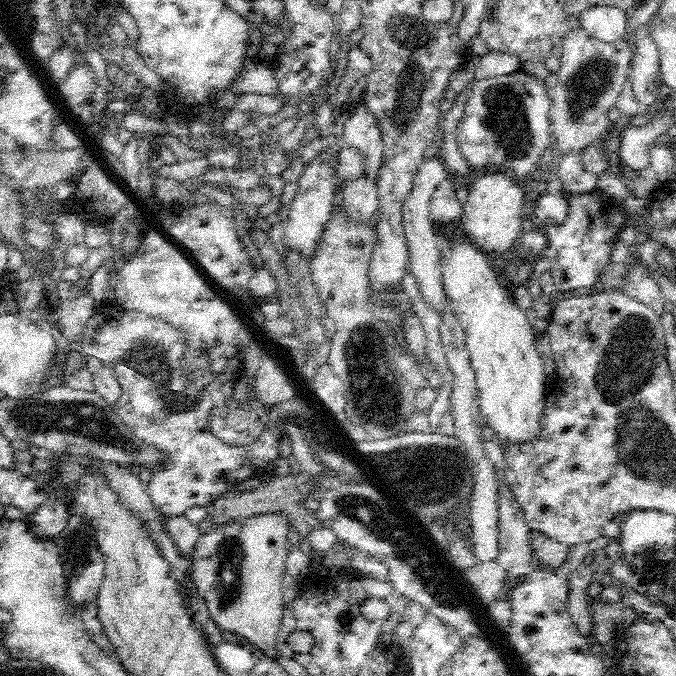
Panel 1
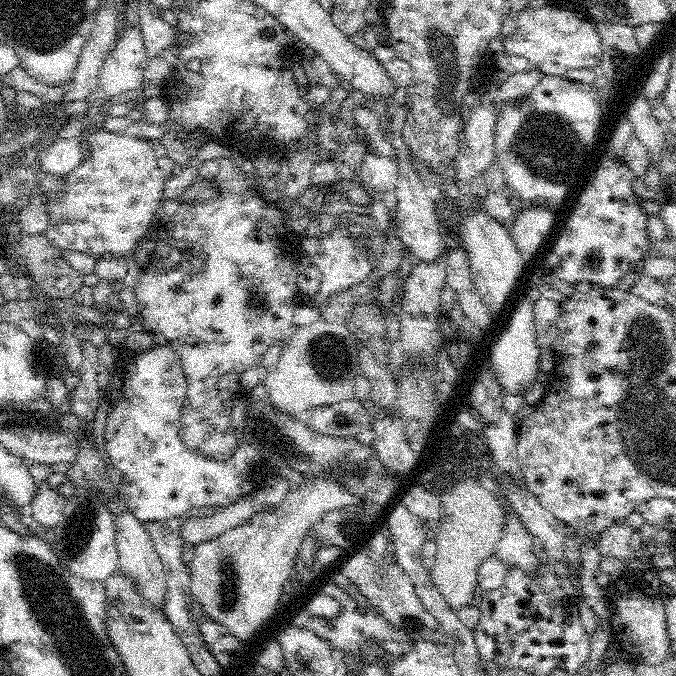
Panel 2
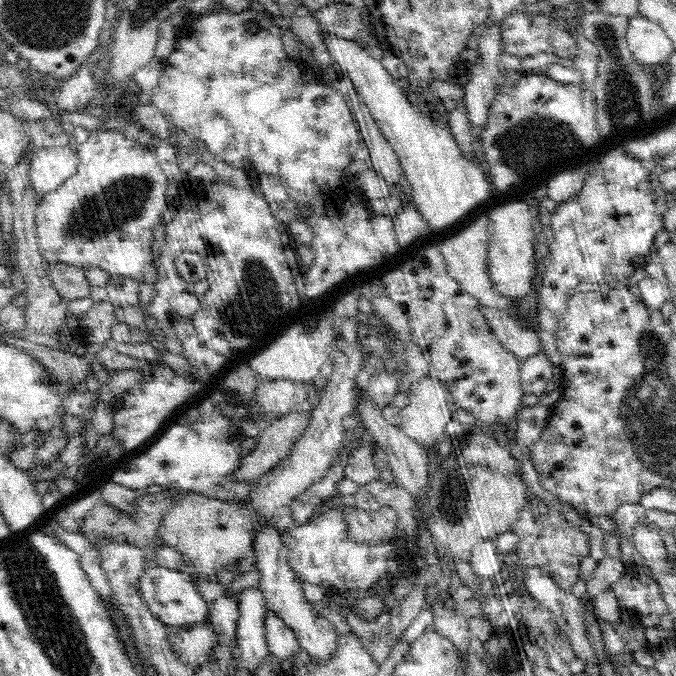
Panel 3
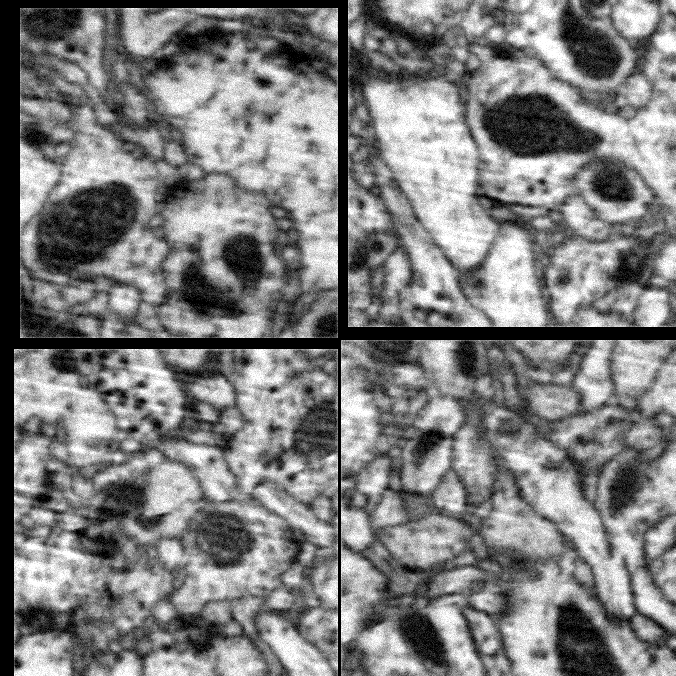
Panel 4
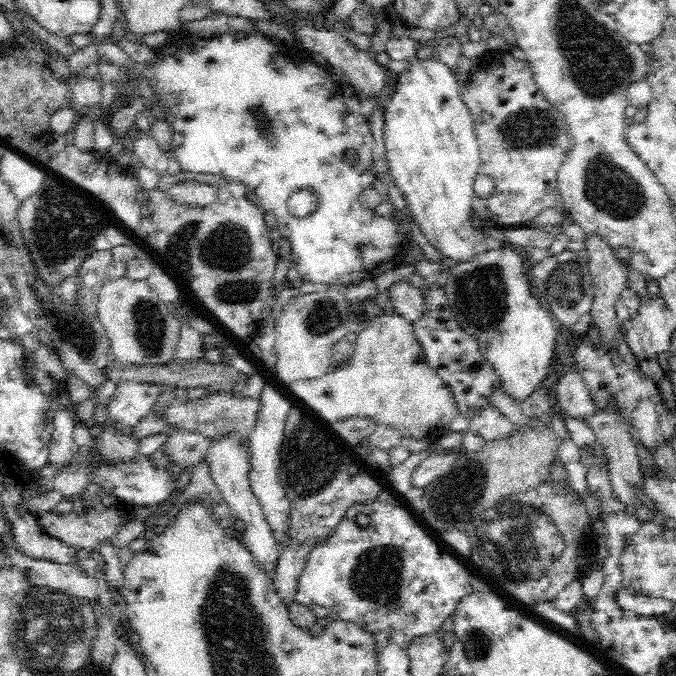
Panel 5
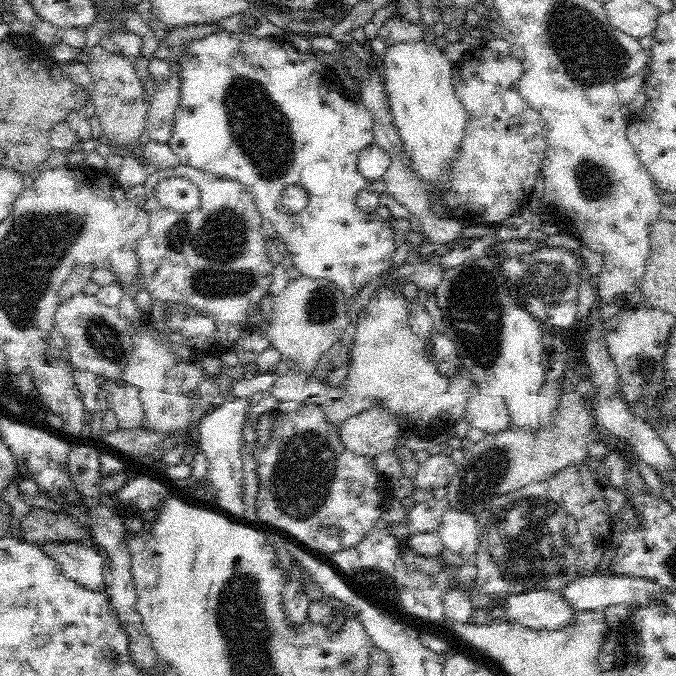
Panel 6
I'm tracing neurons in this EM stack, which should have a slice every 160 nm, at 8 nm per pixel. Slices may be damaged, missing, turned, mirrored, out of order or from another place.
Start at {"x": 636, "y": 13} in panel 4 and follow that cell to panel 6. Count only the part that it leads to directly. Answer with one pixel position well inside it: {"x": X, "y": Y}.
{"x": 628, "y": 10}

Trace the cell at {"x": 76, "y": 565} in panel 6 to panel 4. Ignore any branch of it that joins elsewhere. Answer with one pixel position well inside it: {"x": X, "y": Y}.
{"x": 354, "y": 526}

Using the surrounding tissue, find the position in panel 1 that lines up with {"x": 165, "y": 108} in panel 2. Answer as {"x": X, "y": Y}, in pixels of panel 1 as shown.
{"x": 126, "y": 110}

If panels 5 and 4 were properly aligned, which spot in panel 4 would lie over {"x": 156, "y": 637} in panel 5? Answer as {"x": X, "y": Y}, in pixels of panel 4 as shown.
{"x": 508, "y": 639}

